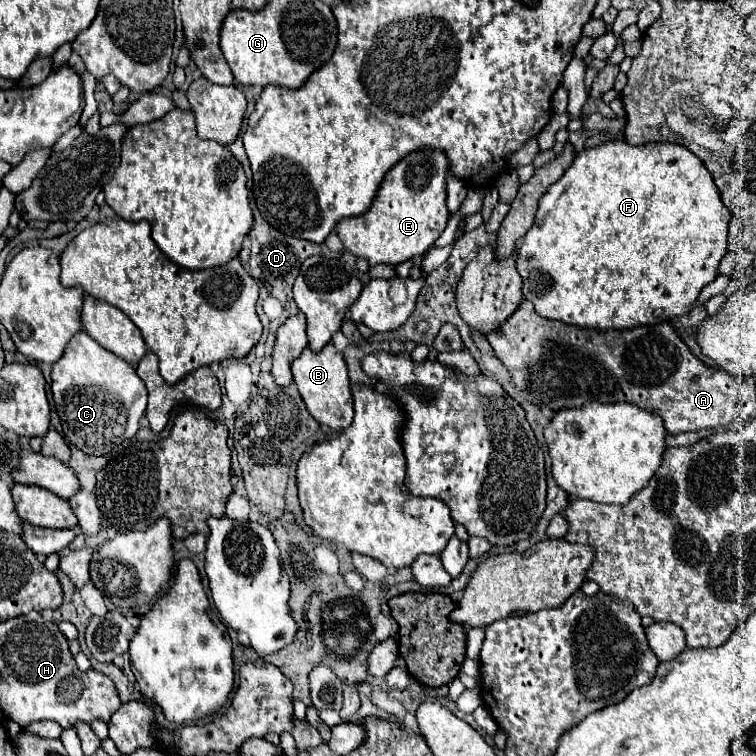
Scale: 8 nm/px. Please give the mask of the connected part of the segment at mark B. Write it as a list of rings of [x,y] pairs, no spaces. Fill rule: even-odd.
[[[328,343],[318,353],[306,347],[302,355],[292,361],[290,369],[292,369],[294,383],[300,391],[300,397],[306,403],[306,409],[310,411],[310,415],[320,425],[330,427],[332,431],[342,431],[344,427],[348,427],[348,423],[354,417],[354,403],[352,403],[352,393],[350,393],[348,369],[346,369],[342,353],[338,353],[332,343]]]

